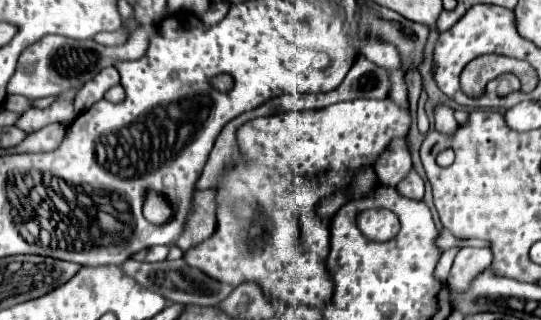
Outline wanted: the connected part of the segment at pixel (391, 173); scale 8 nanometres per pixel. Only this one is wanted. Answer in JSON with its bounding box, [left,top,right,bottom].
[376,143,412,187]

